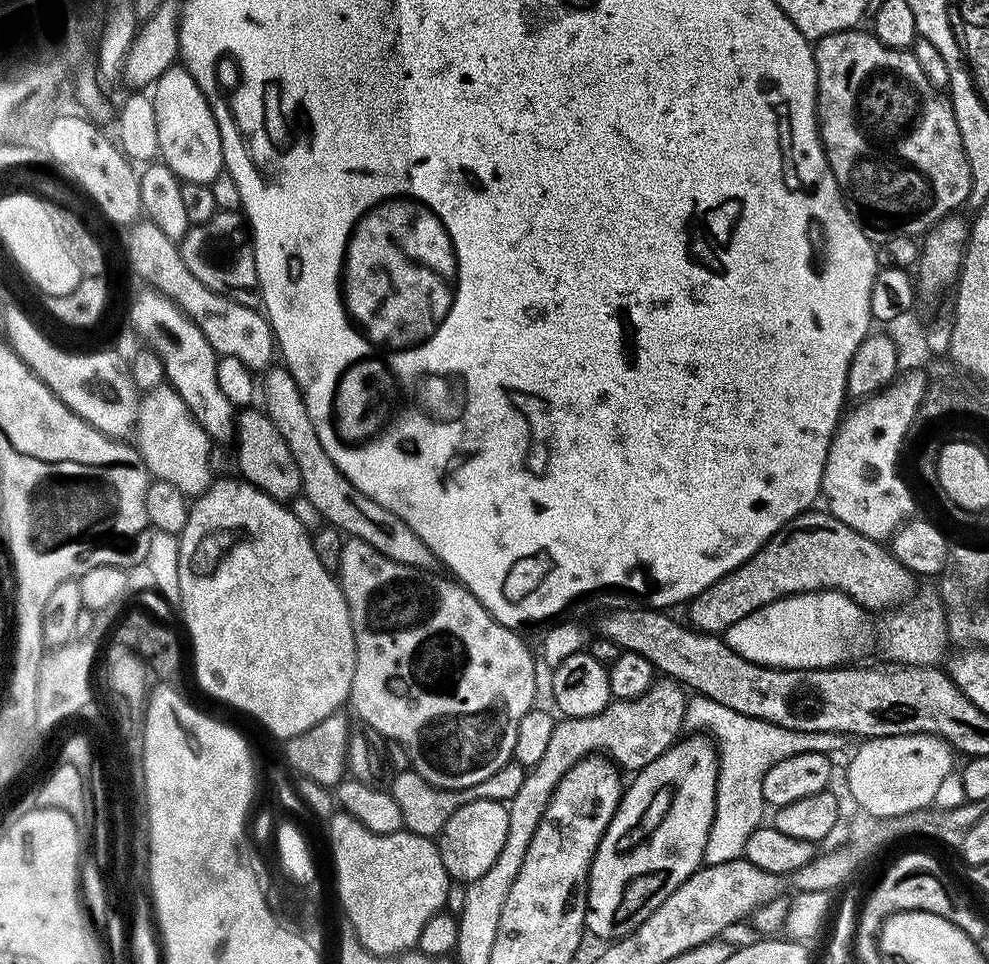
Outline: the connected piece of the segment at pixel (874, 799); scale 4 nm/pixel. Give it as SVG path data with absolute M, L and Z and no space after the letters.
M914 734L913 736L883 736L882 738L868 738L847 761L851 793L858 802L861 813L869 812L877 816L877 821L893 820L895 816L910 816L919 813L919 808L929 807L934 794L938 794L940 785L947 776L953 775L952 759L954 753L945 740L939 736Z

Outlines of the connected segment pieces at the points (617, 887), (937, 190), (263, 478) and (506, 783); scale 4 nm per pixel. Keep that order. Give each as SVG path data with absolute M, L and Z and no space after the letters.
M685 735L679 742L667 748L661 756L654 758L654 762L650 762L645 768L640 769L631 777L632 785L629 788L627 785L623 789L618 810L614 814L610 826L604 831L604 837L600 840L600 845L594 854L590 874L588 875L588 905L586 906L584 922L587 931L591 935L593 932L598 939L604 940L603 942L620 940L623 936L629 936L638 926L642 926L642 922L646 922L646 918L650 918L650 914L654 914L654 910L658 910L658 906L662 906L662 902L666 902L666 898L670 898L670 894L674 894L674 890L678 890L678 886L682 886L682 882L686 882L686 878L693 876L704 864L706 838L710 834L710 826L716 813L716 779L718 778L720 765L715 743L707 735L692 735L696 736Z
M849 30L846 32L835 32L834 34L826 34L820 40L815 41L814 55L816 57L816 119L818 121L818 127L820 130L820 143L824 145L824 153L828 159L828 165L830 170L834 174L834 178L840 183L840 190L844 193L844 202L852 209L856 220L860 223L860 227L869 234L875 234L882 236L881 238L889 238L893 236L911 236L913 238L923 237L925 232L930 231L937 222L942 219L943 216L953 215L957 211L956 208L961 203L962 205L967 201L970 190L972 189L972 175L970 174L970 162L966 158L966 150L962 146L962 134L958 130L958 122L956 121L956 115L952 109L952 101L947 95L941 94L934 85L930 82L930 78L926 78L926 74L922 74L922 66L918 66L918 58L914 58L911 51L902 48L891 48L886 46L876 35L871 31L865 30Z
M249 406L238 416L238 441L240 440L240 470L243 479L270 494L275 500L290 502L303 491L301 468L278 426L267 411Z
M511 759L506 766L502 766L502 770L494 770L494 774L490 774L490 778L486 778L486 782L478 782L474 786L465 788L439 788L426 782L422 778L422 774L411 770L397 771L392 776L394 778L390 785L390 791L394 802L398 802L398 810L402 810L404 828L419 836L436 838L446 826L446 822L450 822L450 817L457 810L462 810L462 806L475 800L498 800L501 802L512 800L514 794L518 794L518 790L522 790L525 775L525 768L517 760Z

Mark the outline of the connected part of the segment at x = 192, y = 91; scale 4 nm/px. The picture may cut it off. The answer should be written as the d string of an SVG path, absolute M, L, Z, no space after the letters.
M182 66L168 68L151 85L150 97L154 106L154 118L157 119L157 138L159 159L181 182L189 180L199 184L211 185L214 178L218 178L225 171L224 155L222 154L222 138L218 134L218 122L214 122L214 114L206 102L206 94L194 82L194 78Z

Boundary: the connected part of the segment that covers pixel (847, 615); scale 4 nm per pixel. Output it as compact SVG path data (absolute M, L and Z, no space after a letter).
M800 592L796 596L784 596L781 600L759 608L754 614L742 618L730 626L726 639L730 647L742 658L768 668L820 669L833 668L845 663L864 640L864 612L843 592Z

